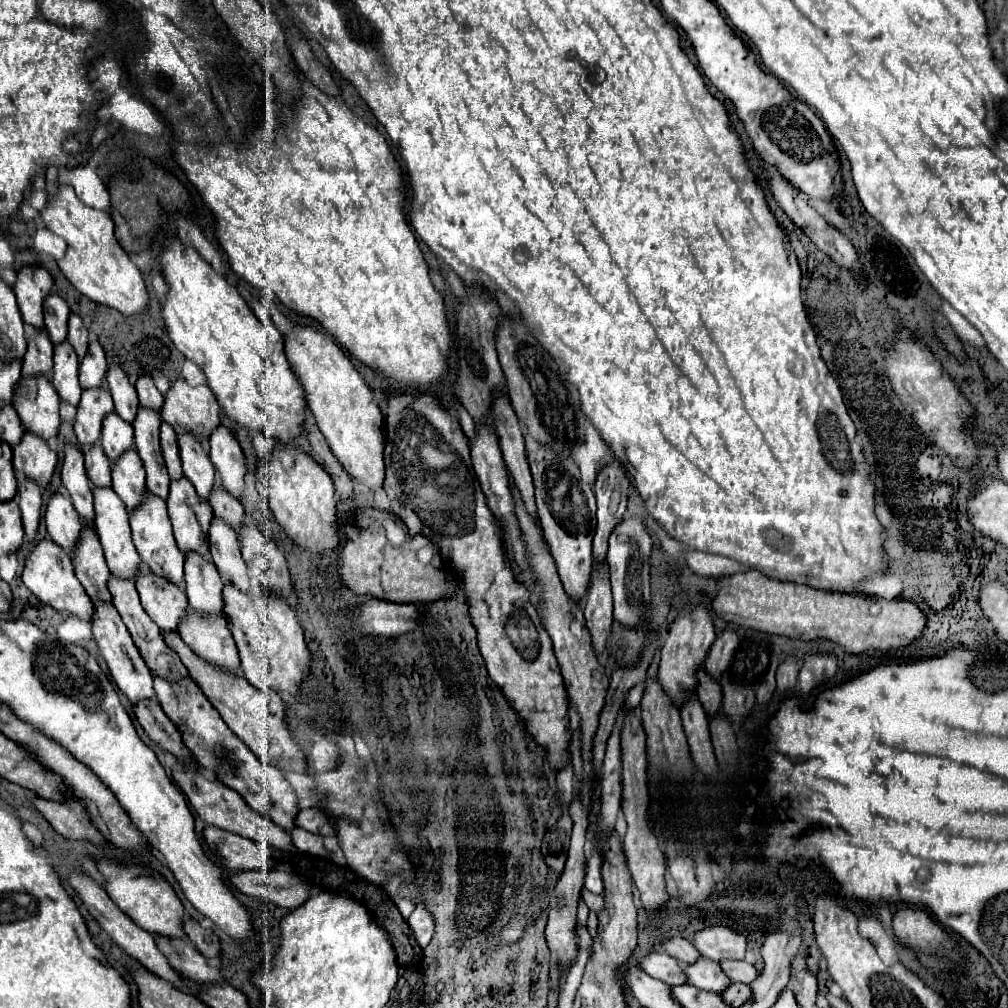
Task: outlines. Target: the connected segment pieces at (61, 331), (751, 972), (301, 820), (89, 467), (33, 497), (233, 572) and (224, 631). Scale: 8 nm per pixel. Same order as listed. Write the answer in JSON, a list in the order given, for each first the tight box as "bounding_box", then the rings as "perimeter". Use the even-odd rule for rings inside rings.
[{"bounding_box":[44,294,70,344],"perimeter":[[[52,294],[52,296],[46,298],[46,302],[44,302],[44,322],[46,322],[46,330],[48,330],[52,344],[66,340],[68,316],[70,316],[70,308],[60,296]]]},{"bounding_box":[720,960,760,984],"perimeter":[[[724,960],[720,962],[720,966],[724,968],[724,972],[728,974],[728,978],[732,982],[744,982],[744,984],[752,984],[760,974],[756,970],[756,966],[752,962],[740,960],[740,962],[732,962],[732,960]]]},{"bounding_box":[296,808,336,836],"perimeter":[[[316,808],[300,810],[296,818],[296,826],[312,832],[312,834],[322,834],[322,836],[336,836],[336,826],[332,826],[332,818],[326,814],[320,814]]]},{"bounding_box":[84,444,112,488],"perimeter":[[[96,444],[84,452],[84,460],[86,460],[86,472],[90,482],[98,488],[110,488],[112,486],[110,462],[104,456],[104,450],[100,450],[100,446]]]},{"bounding_box":[18,478,42,542],"perimeter":[[[18,478],[18,506],[22,510],[26,540],[34,542],[42,516],[42,492],[28,478]]]},{"bounding_box":[208,518,250,592],"perimeter":[[[214,518],[208,538],[210,538],[212,562],[218,568],[224,582],[238,586],[244,592],[250,592],[248,568],[246,562],[242,560],[236,532],[232,532],[232,528],[220,518]]]},{"bounding_box":[180,610,240,672],"perimeter":[[[190,610],[180,624],[180,638],[204,662],[226,672],[236,672],[240,658],[232,632],[224,624],[226,622],[222,618],[202,618]]]}]

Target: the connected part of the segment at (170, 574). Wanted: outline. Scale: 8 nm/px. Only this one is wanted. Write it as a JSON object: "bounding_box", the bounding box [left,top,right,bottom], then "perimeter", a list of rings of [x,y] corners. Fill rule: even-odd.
{"bounding_box":[130,492,186,584],"perimeter":[[[148,492],[148,498],[144,500],[144,504],[130,514],[130,528],[132,528],[134,546],[136,546],[142,562],[148,566],[148,570],[154,572],[156,576],[166,578],[172,584],[184,582],[184,560],[186,558],[184,558],[184,552],[180,552],[180,548],[176,546],[170,518],[166,514],[166,502],[158,496],[154,496],[152,492]]]}

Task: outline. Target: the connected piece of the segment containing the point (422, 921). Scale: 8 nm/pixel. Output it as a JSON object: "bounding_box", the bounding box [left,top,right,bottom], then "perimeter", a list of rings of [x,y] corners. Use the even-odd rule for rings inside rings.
{"bounding_box":[408,904,434,948],"perimeter":[[[418,904],[416,910],[412,912],[412,916],[408,918],[408,924],[410,924],[410,930],[416,938],[416,942],[424,948],[428,946],[428,942],[432,940],[432,934],[434,934],[434,922],[432,922],[432,914],[428,914],[428,910]]]}

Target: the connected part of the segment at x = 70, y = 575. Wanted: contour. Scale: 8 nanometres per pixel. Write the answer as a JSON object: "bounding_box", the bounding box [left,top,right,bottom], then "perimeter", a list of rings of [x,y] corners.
{"bounding_box":[22,540,92,622],"perimeter":[[[42,540],[40,544],[36,544],[36,548],[30,552],[30,556],[26,560],[22,580],[30,588],[32,594],[36,594],[44,604],[54,606],[62,616],[72,614],[80,620],[92,622],[92,600],[88,598],[88,594],[84,592],[84,586],[76,578],[70,556],[60,546],[56,546],[54,542]]]}

